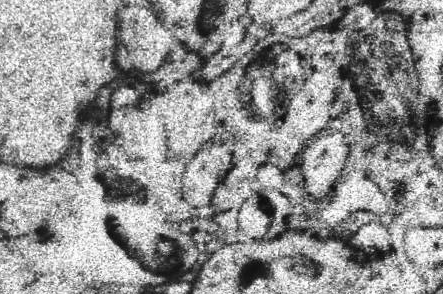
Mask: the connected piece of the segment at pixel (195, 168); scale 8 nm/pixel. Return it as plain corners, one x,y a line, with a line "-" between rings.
208,143
188,157
182,181
182,197
196,207
212,203
214,189
232,167
232,149
226,143

